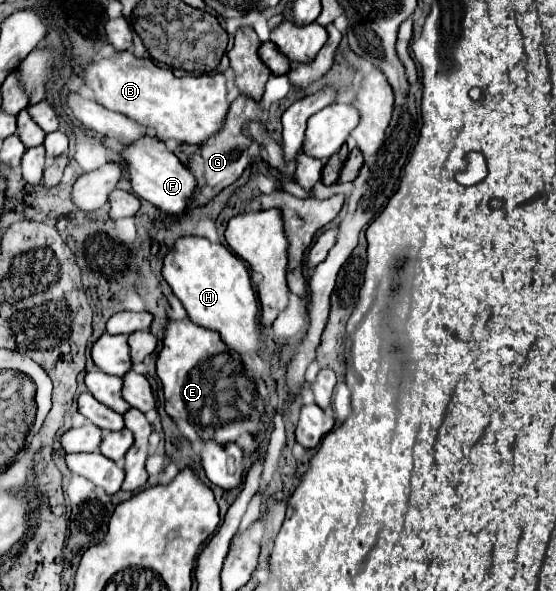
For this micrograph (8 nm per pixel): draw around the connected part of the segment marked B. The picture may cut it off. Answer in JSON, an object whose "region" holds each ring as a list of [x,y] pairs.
{"region":[[[109,19],[105,31],[109,43],[123,53],[113,59],[93,61],[85,67],[85,83],[93,89],[99,105],[129,115],[137,123],[153,129],[161,141],[177,139],[179,143],[203,145],[219,133],[229,109],[225,77],[221,73],[175,77],[171,69],[159,67],[151,59],[135,57],[133,51],[127,51],[133,45],[133,31],[127,19]]]}

